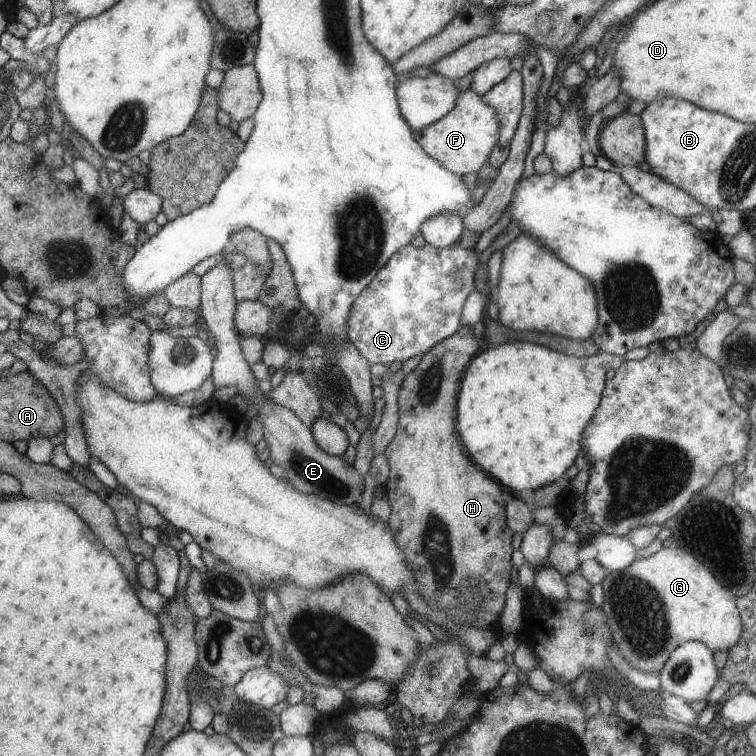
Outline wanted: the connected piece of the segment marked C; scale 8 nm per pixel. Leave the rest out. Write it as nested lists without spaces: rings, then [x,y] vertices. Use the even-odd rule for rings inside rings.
[[[428,243],[422,247],[408,244],[398,249],[353,305],[348,338],[371,365],[378,362],[389,365],[396,360],[404,363],[408,358],[423,356],[461,327],[465,300],[476,290],[474,274],[480,254],[475,247],[463,248],[459,243],[448,248],[436,248]]]

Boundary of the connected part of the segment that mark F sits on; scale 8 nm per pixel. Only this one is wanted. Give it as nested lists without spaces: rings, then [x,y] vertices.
[[[472,89],[461,92],[457,104],[446,117],[417,131],[420,146],[449,171],[463,177],[477,173],[487,164],[492,152],[498,147],[501,126],[492,105]]]

